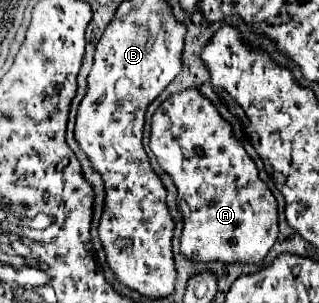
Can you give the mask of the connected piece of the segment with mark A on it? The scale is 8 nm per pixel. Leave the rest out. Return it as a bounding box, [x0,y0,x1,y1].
[149,88,279,264]

